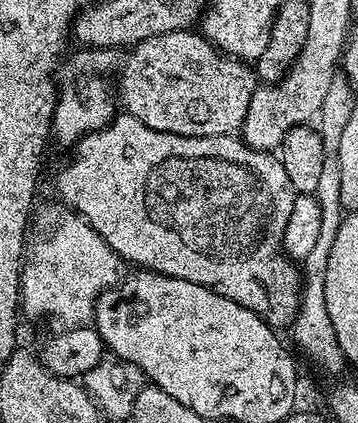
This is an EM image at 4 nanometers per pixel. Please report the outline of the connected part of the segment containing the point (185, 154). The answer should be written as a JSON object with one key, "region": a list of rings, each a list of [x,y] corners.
{"region":[[[115,115],[109,124],[95,132],[88,132],[77,144],[73,145],[70,161],[58,172],[58,192],[62,195],[61,203],[77,212],[83,220],[89,222],[92,230],[104,238],[106,245],[123,261],[132,260],[134,265],[143,269],[159,272],[162,276],[180,278],[188,282],[196,282],[205,288],[211,288],[224,298],[236,302],[240,306],[250,308],[257,316],[262,317],[275,330],[289,329],[295,321],[302,302],[303,273],[299,265],[280,249],[284,244],[284,229],[288,226],[288,218],[292,218],[294,197],[296,195],[288,170],[281,159],[273,151],[261,152],[237,135],[229,136],[181,136],[171,132],[161,132],[137,120],[135,116]]]}

